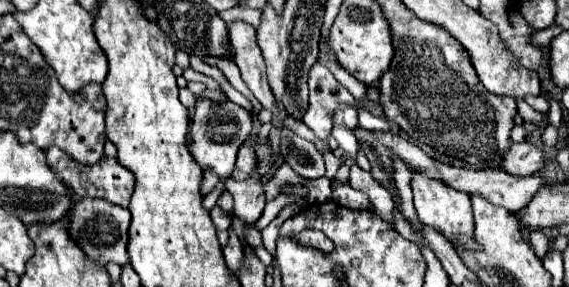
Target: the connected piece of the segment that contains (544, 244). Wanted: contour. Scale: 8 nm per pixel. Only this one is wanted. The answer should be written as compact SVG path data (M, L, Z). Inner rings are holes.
M539 229L531 231L530 242L532 248L535 249L535 253L537 253L539 257L543 257L543 255L548 252L548 237L547 235L543 235Z

